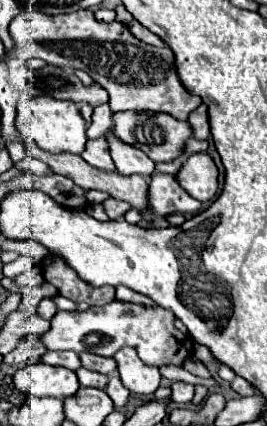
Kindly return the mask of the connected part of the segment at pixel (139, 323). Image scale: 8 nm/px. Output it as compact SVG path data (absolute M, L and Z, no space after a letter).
M111 301L103 307L89 307L87 311L75 311L75 313L69 313L69 311L57 311L55 317L51 319L51 329L45 333L45 335L39 335L37 339L49 349L49 351L75 351L75 353L95 353L95 355L101 355L101 357L113 357L121 347L133 347L139 355L141 361L145 361L147 365L155 365L155 367L163 367L163 365L183 365L183 361L187 359L187 355L193 353L193 347L191 347L191 341L185 333L177 331L175 325L175 315L167 309L161 309L161 307L139 307L135 303L125 303L125 301Z

